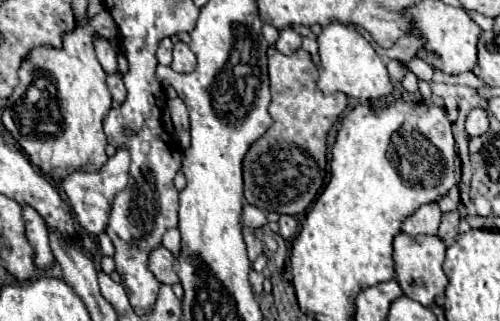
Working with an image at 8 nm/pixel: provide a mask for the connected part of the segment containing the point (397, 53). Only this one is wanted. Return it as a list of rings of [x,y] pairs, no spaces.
[[[415,30],[411,34],[400,38],[395,45],[388,50],[380,49],[374,41],[372,41],[372,45],[376,47],[376,51],[378,51],[380,57],[386,56],[390,59],[399,59],[408,63],[408,61],[416,55],[418,49],[424,45],[424,42],[420,31]]]

